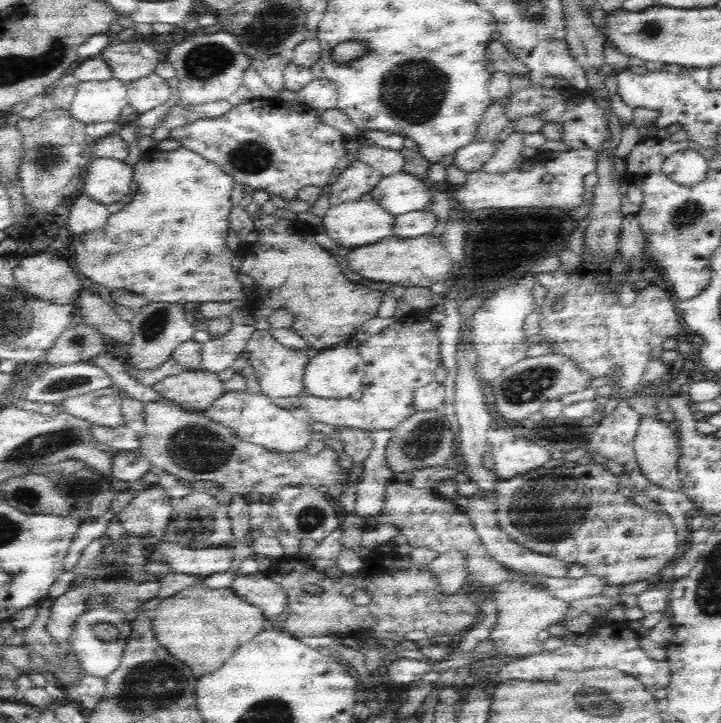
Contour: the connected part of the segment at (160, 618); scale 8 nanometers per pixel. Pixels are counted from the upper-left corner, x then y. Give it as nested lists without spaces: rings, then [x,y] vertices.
[[[206,585],[189,586],[178,594],[160,602],[154,612],[154,632],[158,642],[192,668],[194,676],[212,672],[224,666],[238,646],[250,642],[256,634],[269,628],[264,611],[242,599],[231,587],[209,588]]]

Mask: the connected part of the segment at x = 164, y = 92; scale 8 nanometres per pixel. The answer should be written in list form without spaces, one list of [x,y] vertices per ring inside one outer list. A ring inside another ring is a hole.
[[[156,73],[127,84],[127,104],[141,115],[152,110],[161,111],[164,102],[170,98],[170,90],[166,81]]]

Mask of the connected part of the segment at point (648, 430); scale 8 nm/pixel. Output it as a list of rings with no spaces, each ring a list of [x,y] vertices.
[[[643,417],[638,426],[635,442],[635,459],[642,476],[654,484],[660,490],[681,490],[681,482],[677,469],[677,458],[679,455],[679,445],[676,429],[672,423],[658,421]]]

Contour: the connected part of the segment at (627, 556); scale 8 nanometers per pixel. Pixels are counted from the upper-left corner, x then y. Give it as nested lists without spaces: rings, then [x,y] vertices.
[[[592,463],[590,466],[572,468],[570,474],[574,478],[578,478],[584,486],[590,488],[590,501],[592,501],[586,524],[582,524],[582,528],[572,538],[566,538],[556,544],[536,542],[530,538],[526,538],[522,542],[522,534],[508,520],[510,500],[512,500],[516,488],[524,484],[522,476],[516,476],[510,480],[500,480],[496,484],[496,510],[498,510],[500,528],[514,542],[522,544],[524,548],[544,554],[544,556],[550,556],[550,558],[558,558],[568,566],[579,564],[585,568],[586,575],[595,576],[608,586],[623,586],[639,580],[657,579],[660,570],[666,567],[668,562],[672,558],[676,558],[679,553],[678,533],[676,533],[676,526],[674,526],[672,518],[666,514],[646,512],[620,496],[618,476],[614,475],[609,467]]]

